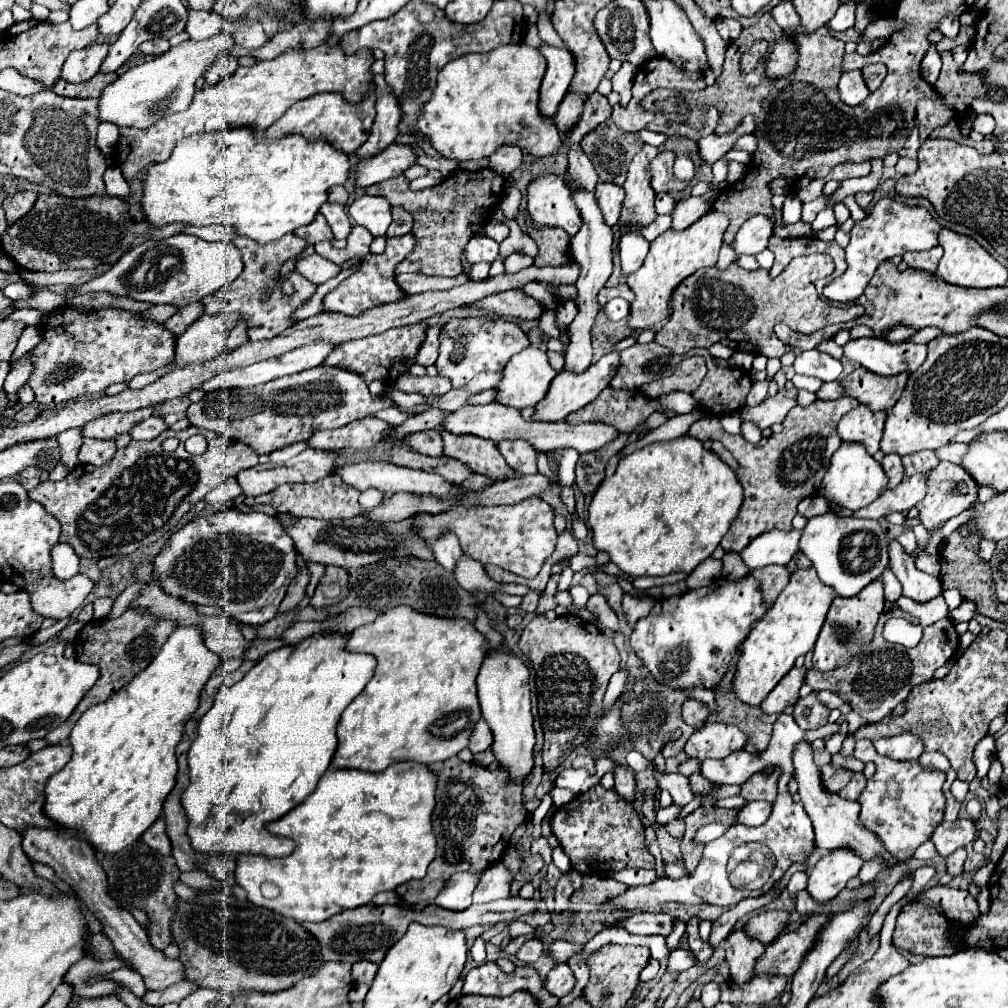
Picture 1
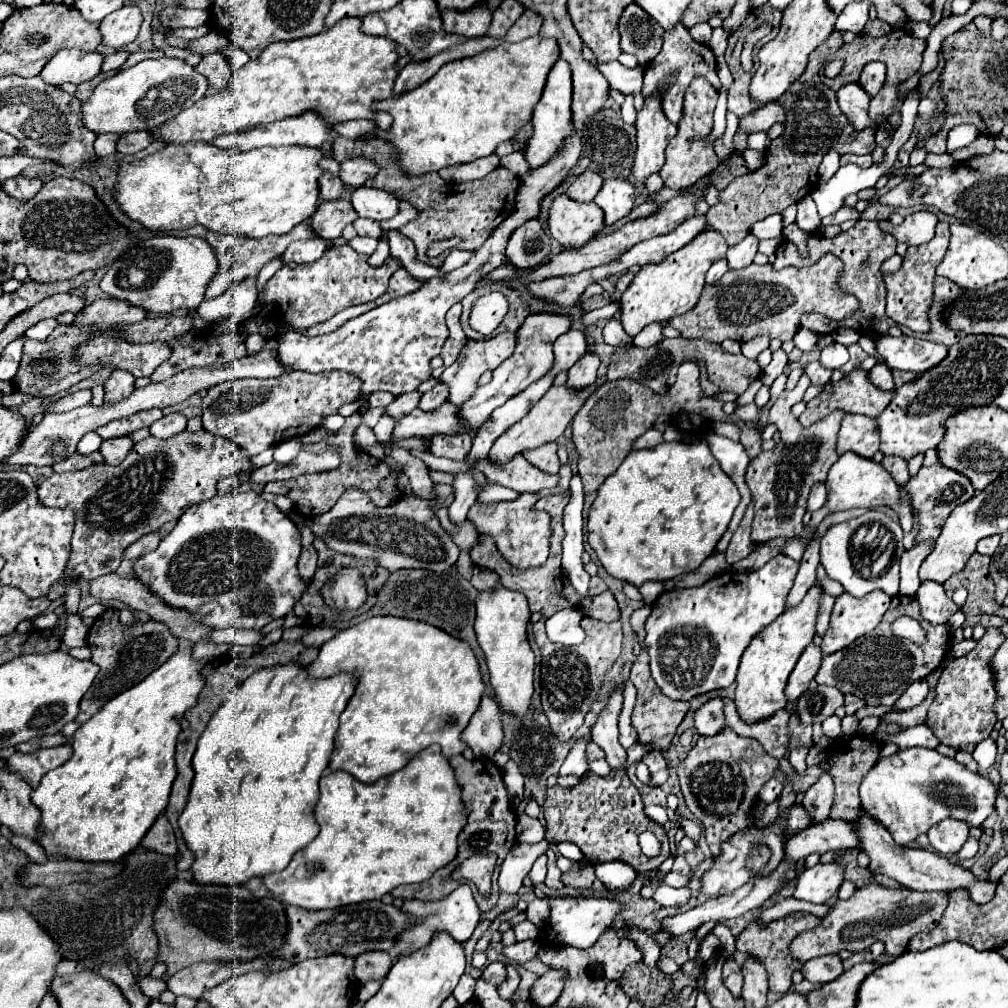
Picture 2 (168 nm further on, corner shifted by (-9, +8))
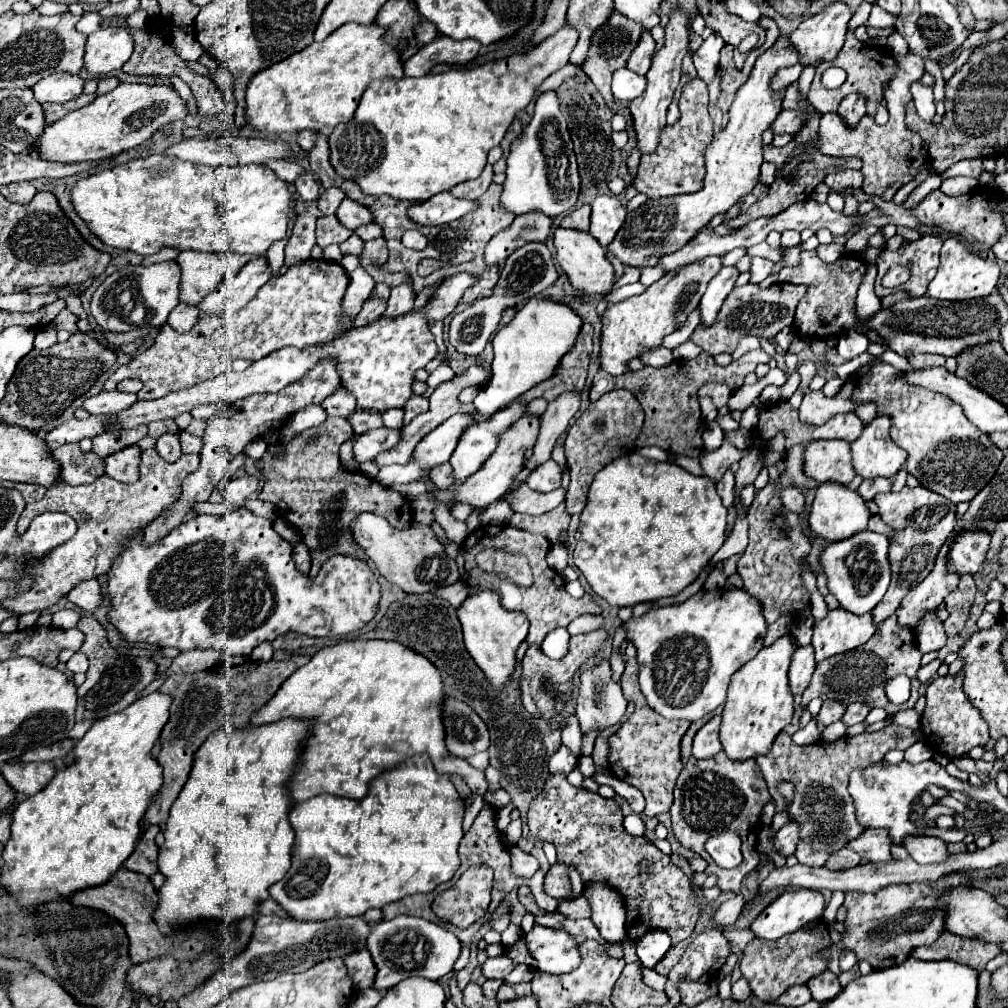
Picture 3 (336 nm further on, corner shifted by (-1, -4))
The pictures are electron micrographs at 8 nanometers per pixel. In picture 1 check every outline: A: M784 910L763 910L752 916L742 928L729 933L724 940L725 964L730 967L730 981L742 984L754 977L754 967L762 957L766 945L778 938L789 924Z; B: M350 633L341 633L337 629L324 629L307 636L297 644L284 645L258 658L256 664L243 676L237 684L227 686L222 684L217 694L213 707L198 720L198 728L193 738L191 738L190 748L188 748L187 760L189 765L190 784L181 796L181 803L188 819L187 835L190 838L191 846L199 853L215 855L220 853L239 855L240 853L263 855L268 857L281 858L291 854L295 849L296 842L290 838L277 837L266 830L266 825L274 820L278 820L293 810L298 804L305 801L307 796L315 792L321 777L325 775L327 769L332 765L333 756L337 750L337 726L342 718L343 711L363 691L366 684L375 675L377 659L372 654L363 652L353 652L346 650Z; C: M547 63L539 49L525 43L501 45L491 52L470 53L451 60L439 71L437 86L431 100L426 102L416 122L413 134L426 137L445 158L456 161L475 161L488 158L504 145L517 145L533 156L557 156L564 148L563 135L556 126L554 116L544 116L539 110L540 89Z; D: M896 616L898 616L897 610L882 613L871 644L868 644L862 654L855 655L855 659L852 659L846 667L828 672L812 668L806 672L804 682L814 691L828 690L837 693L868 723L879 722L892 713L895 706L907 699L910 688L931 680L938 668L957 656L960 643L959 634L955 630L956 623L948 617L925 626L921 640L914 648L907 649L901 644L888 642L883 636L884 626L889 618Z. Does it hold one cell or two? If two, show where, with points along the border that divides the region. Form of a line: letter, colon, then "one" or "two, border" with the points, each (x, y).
A: two, border (742, 927), (749, 936), (755, 937), (765, 945)
B: one
C: one
D: one

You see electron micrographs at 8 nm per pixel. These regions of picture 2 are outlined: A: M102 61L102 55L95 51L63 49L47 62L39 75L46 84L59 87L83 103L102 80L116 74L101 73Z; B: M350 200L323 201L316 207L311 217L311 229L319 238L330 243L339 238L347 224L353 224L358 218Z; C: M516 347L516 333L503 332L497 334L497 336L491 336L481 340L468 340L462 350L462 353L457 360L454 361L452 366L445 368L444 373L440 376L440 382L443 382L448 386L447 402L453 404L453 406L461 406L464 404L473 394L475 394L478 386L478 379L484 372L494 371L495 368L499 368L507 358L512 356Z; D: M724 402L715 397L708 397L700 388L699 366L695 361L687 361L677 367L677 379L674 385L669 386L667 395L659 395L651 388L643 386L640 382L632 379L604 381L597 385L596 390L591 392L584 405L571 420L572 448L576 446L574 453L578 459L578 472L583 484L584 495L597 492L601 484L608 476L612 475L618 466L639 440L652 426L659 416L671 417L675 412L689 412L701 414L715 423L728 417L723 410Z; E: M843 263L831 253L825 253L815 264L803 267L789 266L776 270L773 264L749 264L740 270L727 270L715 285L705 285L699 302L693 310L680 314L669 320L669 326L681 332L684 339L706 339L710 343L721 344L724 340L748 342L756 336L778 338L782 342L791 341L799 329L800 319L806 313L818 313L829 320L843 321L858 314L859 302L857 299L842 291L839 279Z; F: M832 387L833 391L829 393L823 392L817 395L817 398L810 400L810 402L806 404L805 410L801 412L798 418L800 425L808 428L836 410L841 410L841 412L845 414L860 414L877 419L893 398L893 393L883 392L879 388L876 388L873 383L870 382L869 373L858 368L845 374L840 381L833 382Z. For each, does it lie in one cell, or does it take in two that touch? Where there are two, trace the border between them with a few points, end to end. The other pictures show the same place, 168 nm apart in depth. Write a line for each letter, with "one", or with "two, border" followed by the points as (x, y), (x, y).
A: two, border (100, 73), (98, 72), (88, 81), (80, 83), (65, 82), (58, 86)
B: one
C: one
D: one
E: one
F: one

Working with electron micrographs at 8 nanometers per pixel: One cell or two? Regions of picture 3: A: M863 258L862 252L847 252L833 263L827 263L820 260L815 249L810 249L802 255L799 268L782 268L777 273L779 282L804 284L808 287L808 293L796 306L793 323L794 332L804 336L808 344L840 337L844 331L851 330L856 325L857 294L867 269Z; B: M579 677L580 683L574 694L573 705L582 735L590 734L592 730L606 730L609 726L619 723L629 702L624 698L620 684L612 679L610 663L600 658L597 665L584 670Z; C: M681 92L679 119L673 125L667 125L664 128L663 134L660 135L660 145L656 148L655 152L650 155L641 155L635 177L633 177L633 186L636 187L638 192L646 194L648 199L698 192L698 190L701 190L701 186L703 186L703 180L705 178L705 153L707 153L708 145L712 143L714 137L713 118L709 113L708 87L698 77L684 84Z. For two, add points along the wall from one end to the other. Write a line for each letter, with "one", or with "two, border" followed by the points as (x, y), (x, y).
A: one
B: one
C: one

